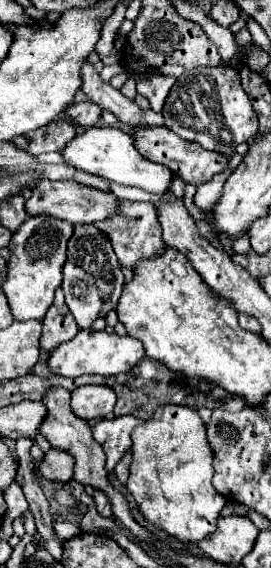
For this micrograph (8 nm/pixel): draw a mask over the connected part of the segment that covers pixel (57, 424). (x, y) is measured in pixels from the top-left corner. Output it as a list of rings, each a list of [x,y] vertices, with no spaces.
[[[50,386],[50,390],[42,396],[40,402],[46,406],[46,416],[44,416],[42,424],[40,424],[40,434],[52,444],[52,448],[64,448],[64,450],[70,450],[70,452],[74,454],[74,458],[76,458],[74,480],[78,480],[80,484],[90,484],[90,486],[94,486],[94,488],[104,490],[104,492],[108,494],[108,498],[112,500],[114,516],[116,516],[138,540],[144,540],[144,542],[150,542],[150,544],[152,544],[152,538],[148,536],[148,532],[132,520],[124,496],[122,496],[116,488],[112,488],[112,484],[110,484],[110,480],[108,480],[108,474],[106,474],[106,470],[104,470],[104,460],[106,460],[106,458],[104,458],[104,450],[102,450],[102,446],[94,440],[90,424],[88,424],[86,420],[74,416],[74,412],[72,412],[72,408],[70,408],[70,392],[68,392],[66,388],[62,388],[62,386]]]

